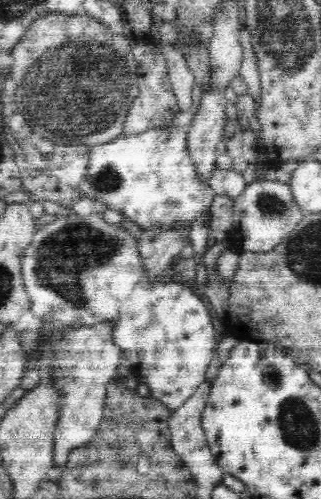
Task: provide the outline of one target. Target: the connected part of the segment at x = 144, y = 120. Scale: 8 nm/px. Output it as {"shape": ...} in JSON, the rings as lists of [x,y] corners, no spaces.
{"shape":[[[133,43],[133,54],[136,57],[136,72],[139,77],[139,95],[132,101],[124,119],[122,133],[133,135],[149,127],[159,127],[171,122],[179,113],[177,97],[172,91],[166,59],[155,59],[155,47],[149,43]]]}

